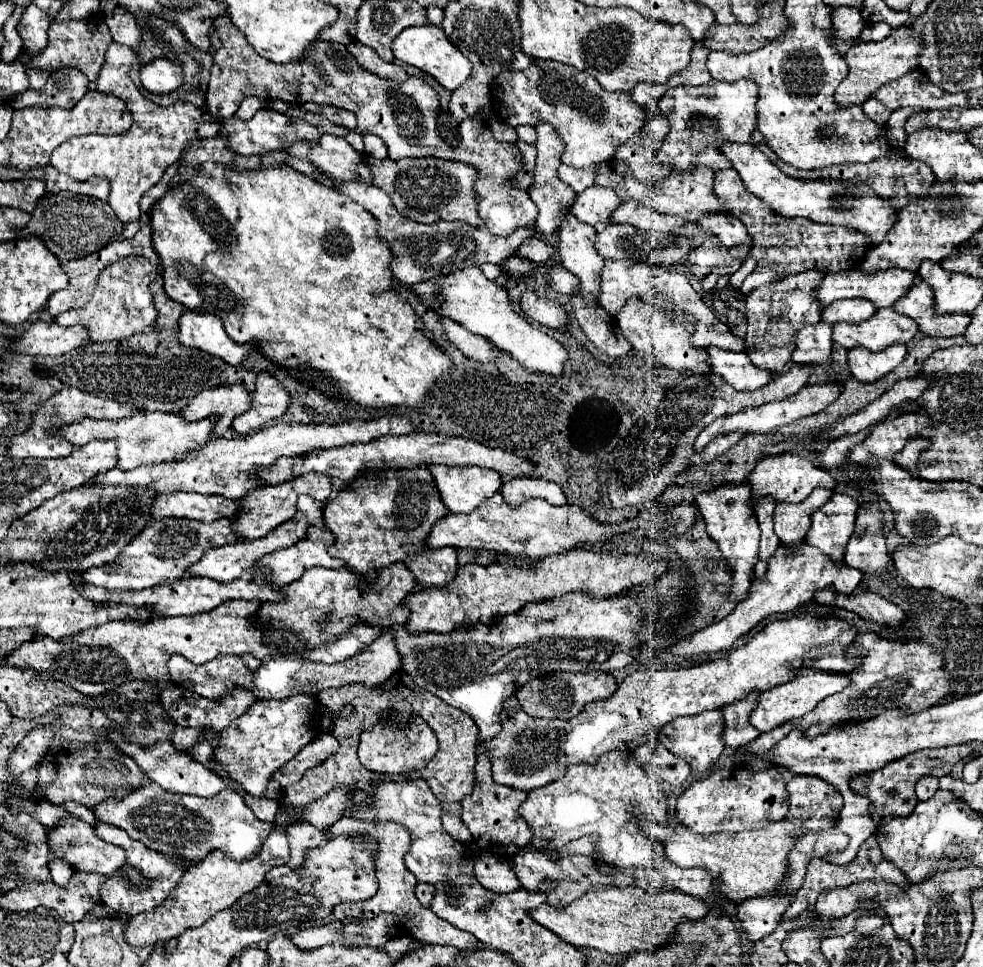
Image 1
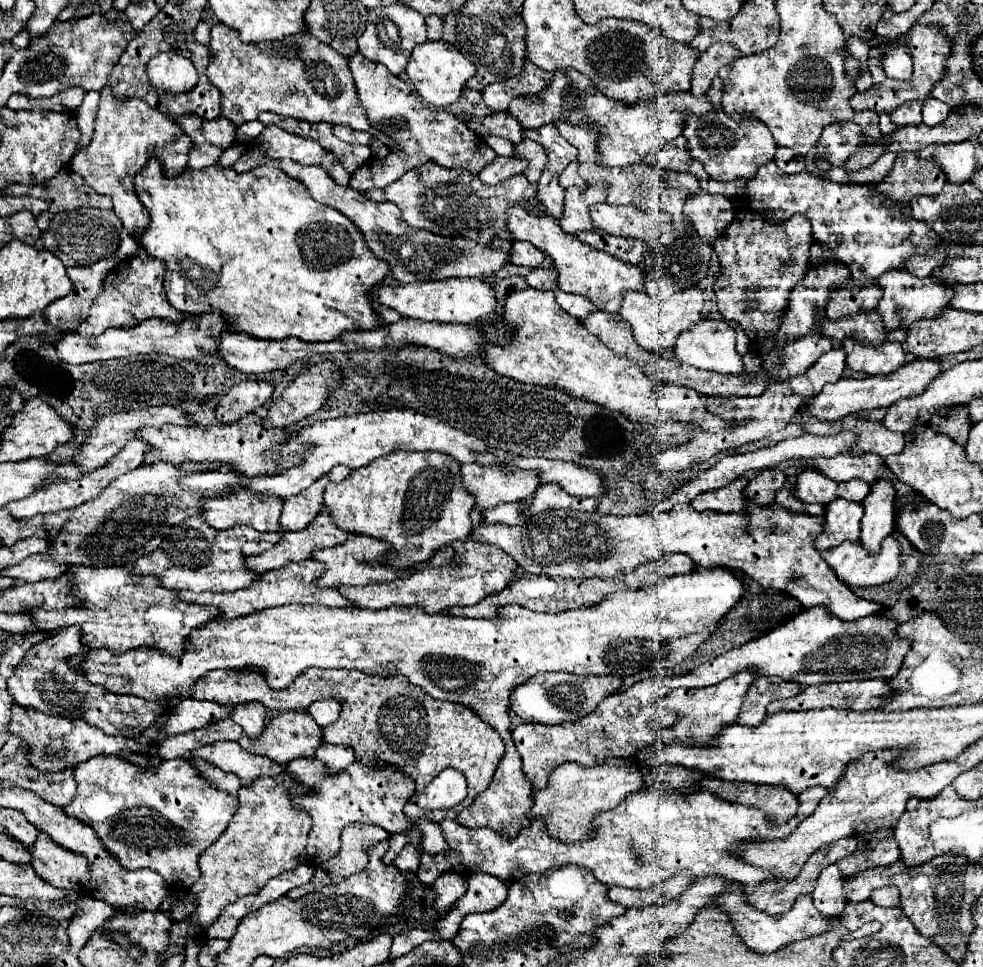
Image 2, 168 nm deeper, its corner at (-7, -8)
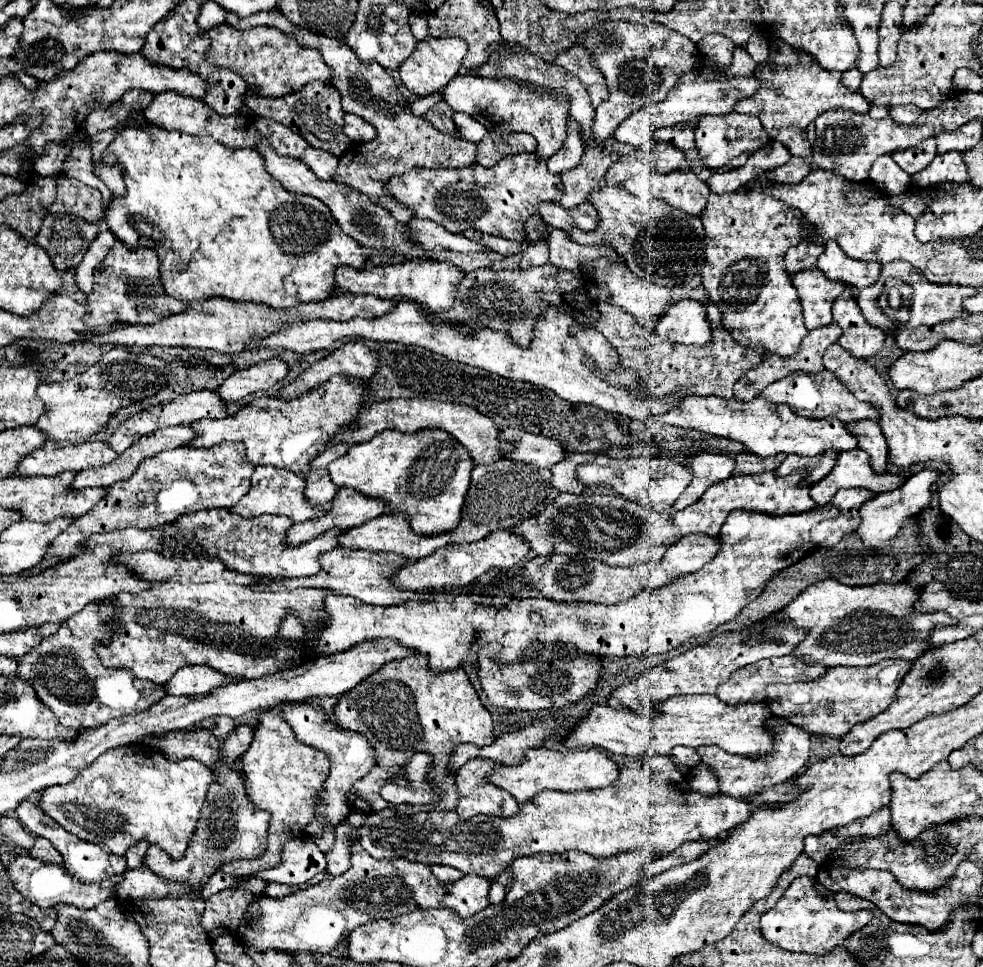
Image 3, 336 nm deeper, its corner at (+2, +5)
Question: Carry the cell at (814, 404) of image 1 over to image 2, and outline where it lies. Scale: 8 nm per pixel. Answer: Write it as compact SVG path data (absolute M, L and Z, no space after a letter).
M917 359L913 363L903 365L895 373L889 375L877 375L877 377L867 377L867 379L841 379L837 383L829 383L823 387L817 397L809 401L805 407L807 415L817 417L819 421L839 421L847 415L853 415L857 411L865 409L875 409L875 407L889 407L895 401L909 397L909 395L919 395L925 391L929 381L941 373L939 361L937 359Z

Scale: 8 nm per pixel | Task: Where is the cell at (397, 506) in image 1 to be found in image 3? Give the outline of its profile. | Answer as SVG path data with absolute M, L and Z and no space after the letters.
M424 428L414 434L402 434L396 430L378 432L372 440L350 446L350 450L342 458L334 460L328 470L336 486L350 486L366 496L384 498L388 502L390 514L404 512L418 534L442 534L452 532L452 528L460 524L460 510L470 486L472 468L474 460L472 456L468 456L468 450L462 444L458 444L458 440L454 440L448 432L440 428Z

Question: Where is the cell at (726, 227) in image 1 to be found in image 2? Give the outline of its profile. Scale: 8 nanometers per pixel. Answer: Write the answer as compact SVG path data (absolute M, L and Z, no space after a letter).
M699 191L697 195L689 195L683 211L699 231L699 239L707 245L713 245L713 241L717 241L717 237L725 233L735 217L735 205L729 197L703 191Z

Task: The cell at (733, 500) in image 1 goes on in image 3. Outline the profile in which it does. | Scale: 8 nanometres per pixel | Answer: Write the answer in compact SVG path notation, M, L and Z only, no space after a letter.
M712 450L686 454L686 460L682 464L692 470L692 482L688 484L686 492L683 492L674 502L672 508L676 510L692 506L696 500L700 500L700 496L708 490L710 484L722 482L730 478L734 472L734 458L712 452Z

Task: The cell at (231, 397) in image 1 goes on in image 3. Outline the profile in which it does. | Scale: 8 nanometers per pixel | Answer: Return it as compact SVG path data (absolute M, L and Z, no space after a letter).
M272 358L268 362L260 362L252 368L238 370L232 374L220 388L218 394L226 402L238 402L250 394L256 394L260 390L268 390L274 384L282 382L288 374L288 364L280 358Z

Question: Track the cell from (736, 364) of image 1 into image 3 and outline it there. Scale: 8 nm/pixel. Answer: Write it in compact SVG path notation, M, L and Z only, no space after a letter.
M682 298L672 304L672 308L656 320L656 334L660 338L670 338L680 344L708 344L710 342L710 326L704 312L704 304Z

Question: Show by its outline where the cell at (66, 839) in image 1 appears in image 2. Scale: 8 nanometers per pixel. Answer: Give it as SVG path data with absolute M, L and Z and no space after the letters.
M37 829L31 867L41 879L49 881L53 887L77 889L77 891L89 887L91 877L89 861L85 861L85 857L69 849L61 849L61 845L49 841L49 837L41 833L41 829Z

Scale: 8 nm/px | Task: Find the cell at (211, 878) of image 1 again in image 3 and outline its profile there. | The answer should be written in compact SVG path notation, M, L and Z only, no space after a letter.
M260 712L258 722L254 724L254 740L248 752L240 758L244 782L250 800L272 814L272 822L268 828L268 850L258 860L236 860L224 864L220 872L228 872L234 876L250 876L266 868L274 868L280 864L280 852L286 840L294 836L292 826L308 826L312 822L318 796L324 790L324 780L328 778L330 760L324 752L310 748L296 740L292 728L286 720L276 712Z

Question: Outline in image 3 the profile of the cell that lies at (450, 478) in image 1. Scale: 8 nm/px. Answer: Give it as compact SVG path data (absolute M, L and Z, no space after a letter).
M526 432L514 442L514 446L516 448L512 450L510 460L528 462L538 468L550 468L566 458L564 446L558 440L548 436L536 436Z

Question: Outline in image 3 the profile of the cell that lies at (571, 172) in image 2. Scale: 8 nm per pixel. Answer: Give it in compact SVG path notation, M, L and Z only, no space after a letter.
M568 120L568 136L562 148L548 160L548 170L552 174L568 172L580 164L582 154L584 154L584 142L580 136L580 126L574 120Z

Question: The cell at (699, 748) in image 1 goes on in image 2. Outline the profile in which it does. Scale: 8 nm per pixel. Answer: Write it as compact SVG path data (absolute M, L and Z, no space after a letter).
M747 669L713 687L691 689L691 691L687 691L687 689L671 691L669 695L663 697L661 705L667 709L673 709L677 713L685 713L685 715L674 727L663 729L659 737L666 744L677 738L685 743L693 743L693 745L709 745L709 741L713 741L713 737L717 737L717 733L721 733L721 729L725 729L725 725L733 725L733 721L737 721L741 703L745 701L745 693L747 693L749 685L753 683L753 679L755 679L755 675Z

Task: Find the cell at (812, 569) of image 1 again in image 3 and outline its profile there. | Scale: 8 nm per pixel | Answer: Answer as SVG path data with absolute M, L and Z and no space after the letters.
M926 468L926 470L910 476L906 480L906 484L900 486L898 490L878 494L874 500L864 504L860 508L860 526L856 530L856 534L862 538L862 542L866 546L872 546L872 548L884 548L896 536L896 532L902 528L904 520L916 516L918 512L922 512L930 506L932 484L938 480L938 476L940 476L940 470L928 470Z

